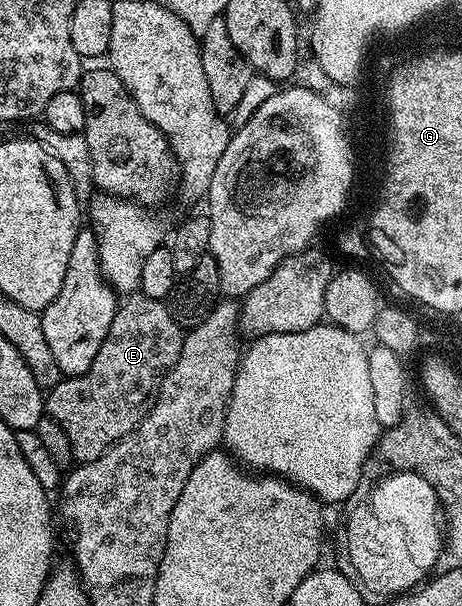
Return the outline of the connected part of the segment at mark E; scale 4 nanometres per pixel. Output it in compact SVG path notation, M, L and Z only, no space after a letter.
M136 292L116 305L113 324L89 372L64 377L45 394L46 417L65 428L76 463L97 460L113 443L135 430L151 409L160 381L181 356L184 333L184 327L173 320L166 301Z

